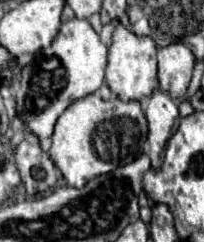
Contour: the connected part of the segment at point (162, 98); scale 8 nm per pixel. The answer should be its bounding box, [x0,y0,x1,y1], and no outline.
[146,92,180,168]

